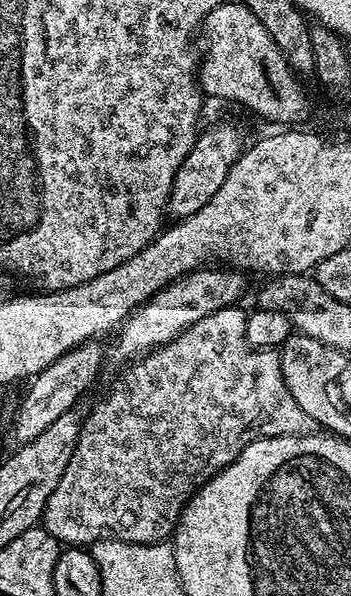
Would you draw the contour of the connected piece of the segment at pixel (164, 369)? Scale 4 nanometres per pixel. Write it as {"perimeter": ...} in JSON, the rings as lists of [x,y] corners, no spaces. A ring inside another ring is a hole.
{"perimeter":[[[241,307],[220,309],[187,327],[178,337],[165,345],[158,345],[144,357],[138,357],[117,377],[117,382],[109,389],[109,394],[94,407],[90,413],[84,414],[79,431],[79,439],[75,447],[75,455],[71,455],[71,463],[67,463],[67,471],[63,471],[63,479],[59,479],[59,487],[51,491],[51,499],[45,504],[43,527],[56,541],[69,547],[92,547],[95,542],[103,540],[126,541],[140,545],[165,543],[172,538],[177,521],[185,504],[202,489],[216,473],[221,473],[244,449],[256,441],[258,437],[307,437],[318,432],[319,426],[291,395],[287,383],[281,374],[280,356],[272,348],[250,349],[245,342],[246,310]]]}

